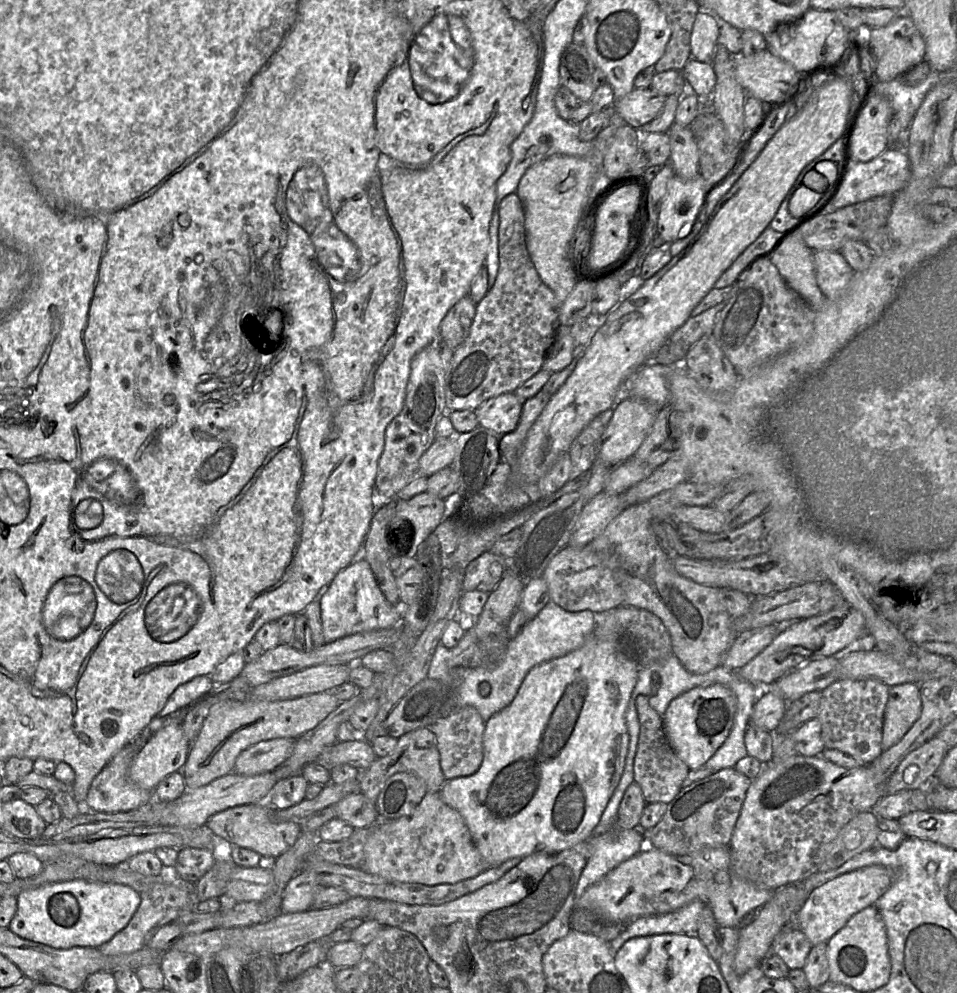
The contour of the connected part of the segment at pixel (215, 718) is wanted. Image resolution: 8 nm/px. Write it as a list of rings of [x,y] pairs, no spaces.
[[[248,689],[244,694],[245,698],[228,699],[210,705],[201,731],[191,744],[181,770],[187,790],[200,788],[232,773],[237,757],[261,741],[276,738],[298,739],[340,705],[340,701],[328,691],[280,701],[255,699],[248,696],[250,691]]]

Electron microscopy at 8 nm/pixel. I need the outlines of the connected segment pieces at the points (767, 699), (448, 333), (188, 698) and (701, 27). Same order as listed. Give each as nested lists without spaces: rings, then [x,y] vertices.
[[[766,691],[754,705],[750,722],[765,731],[774,731],[785,712],[786,706],[786,701],[779,694]]]
[[[467,296],[449,309],[439,328],[439,339],[456,350],[467,338],[475,317],[477,304]]]
[[[211,675],[194,677],[192,680],[181,684],[175,689],[157,716],[166,717],[179,710],[187,710],[193,703],[210,694],[214,687],[215,683]]]
[[[699,11],[691,32],[691,57],[700,62],[711,62],[718,44],[720,20],[714,13]]]

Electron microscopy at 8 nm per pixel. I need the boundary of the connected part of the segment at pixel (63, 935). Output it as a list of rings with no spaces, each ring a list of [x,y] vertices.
[[[81,879],[26,890],[16,899],[17,911],[8,929],[55,949],[100,947],[127,926],[141,902],[140,894],[128,886]]]

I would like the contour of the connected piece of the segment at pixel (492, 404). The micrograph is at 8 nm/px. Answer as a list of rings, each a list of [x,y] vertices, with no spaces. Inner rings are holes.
[[[515,392],[490,398],[475,410],[479,426],[498,437],[510,433],[517,427],[523,404]]]

